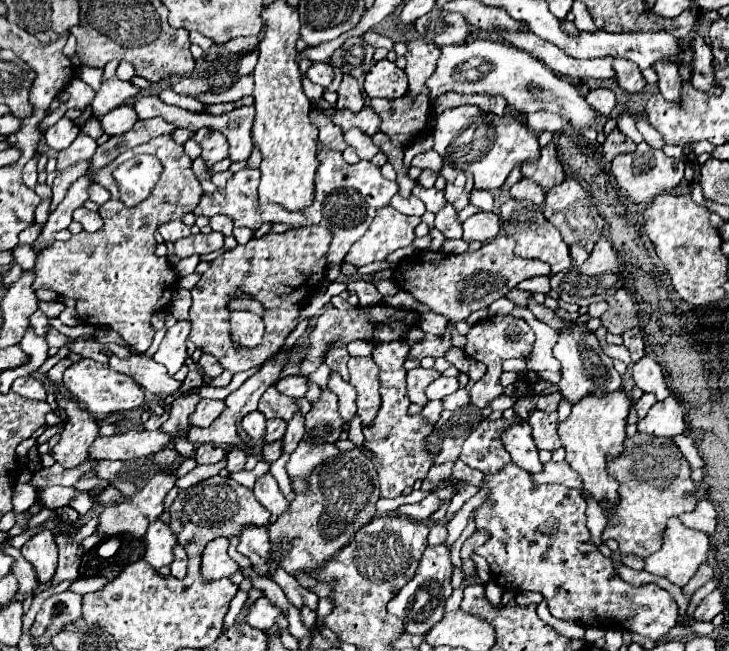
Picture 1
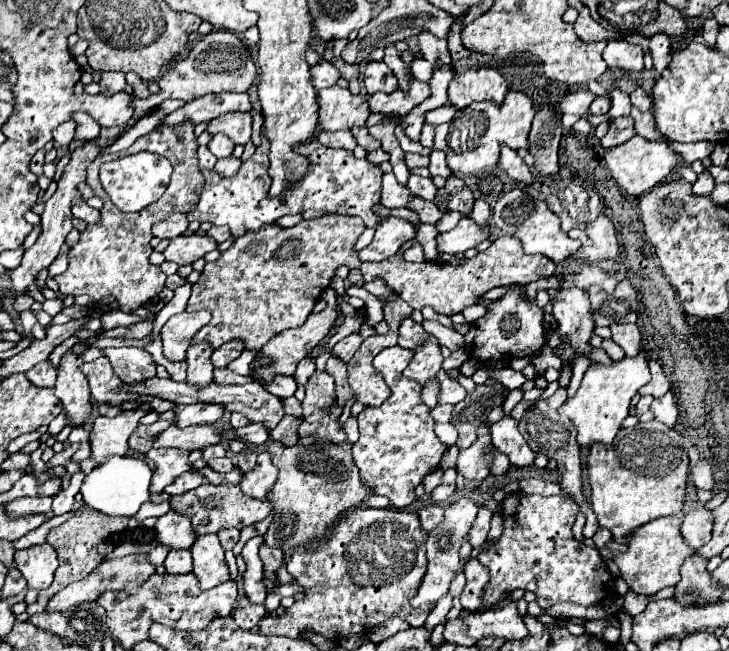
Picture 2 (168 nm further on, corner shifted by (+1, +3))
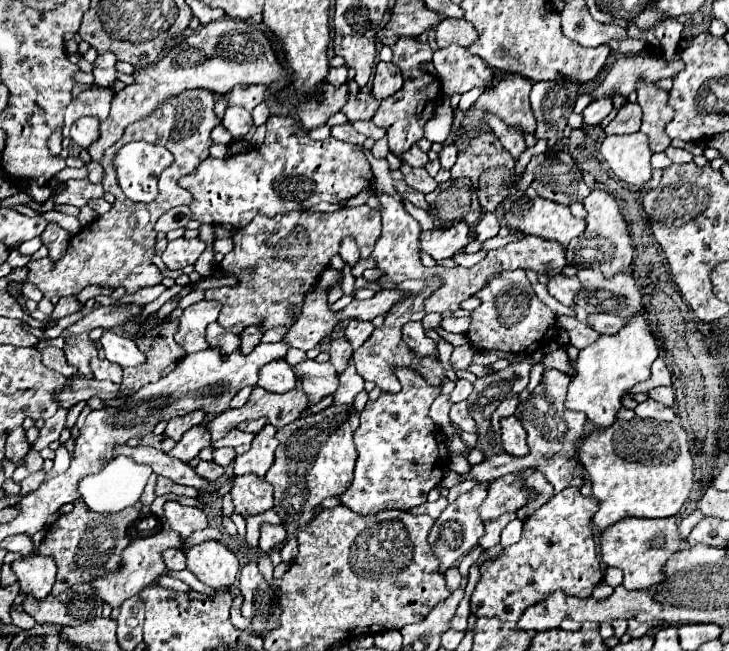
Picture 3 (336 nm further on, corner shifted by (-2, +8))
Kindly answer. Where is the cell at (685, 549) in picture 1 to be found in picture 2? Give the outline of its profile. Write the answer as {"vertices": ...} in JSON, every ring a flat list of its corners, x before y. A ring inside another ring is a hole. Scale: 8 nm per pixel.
{"vertices":[[668,515,636,529,636,533,632,533,632,541,628,543,628,551,614,553,614,563,620,567,620,573,632,591,652,595,668,585,676,585,680,581,682,563,694,553,696,551,686,545,680,533,680,517]]}

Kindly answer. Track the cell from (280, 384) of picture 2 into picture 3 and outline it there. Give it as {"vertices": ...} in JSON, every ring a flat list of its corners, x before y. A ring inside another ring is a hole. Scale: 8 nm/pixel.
{"vertices":[[273,360,259,370,257,386,269,392,289,392,295,388,295,374,285,360]]}

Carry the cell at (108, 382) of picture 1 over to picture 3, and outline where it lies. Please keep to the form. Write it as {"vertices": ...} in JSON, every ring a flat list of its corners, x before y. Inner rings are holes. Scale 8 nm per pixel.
{"vertices":[[93,358,93,360,91,360,91,370,93,370,93,378,95,378,95,380,111,380,111,382,119,384,121,378,123,378,121,366,117,366,117,364,109,362,109,360]]}

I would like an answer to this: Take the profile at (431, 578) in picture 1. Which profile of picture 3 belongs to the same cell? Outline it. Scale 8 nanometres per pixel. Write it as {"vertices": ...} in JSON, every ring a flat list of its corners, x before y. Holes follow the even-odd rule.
{"vertices":[[479,482,471,492,459,496,457,502,449,504,441,512,441,516,435,520,435,526,429,534,429,542,431,542,431,548,433,548,435,556,441,560,441,572,451,568,459,558,465,556,465,552,469,552,471,548,475,548,479,544,479,538,483,536,483,522,479,518,477,508,485,500,487,490,489,490,489,482]]}

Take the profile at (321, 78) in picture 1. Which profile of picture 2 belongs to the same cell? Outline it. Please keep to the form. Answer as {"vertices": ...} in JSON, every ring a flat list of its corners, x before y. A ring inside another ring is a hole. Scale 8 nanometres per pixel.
{"vertices":[[320,59,318,65,310,67,310,75,312,75,312,85,316,89,322,89,322,87,332,87,338,79,340,79,340,73,338,69,328,63,326,59]]}

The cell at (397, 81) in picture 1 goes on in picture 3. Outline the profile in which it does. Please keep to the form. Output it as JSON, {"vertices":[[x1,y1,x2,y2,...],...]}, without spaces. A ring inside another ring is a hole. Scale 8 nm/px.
{"vertices":[[379,62,377,64,377,74,373,80,373,96,377,100,383,100,391,94,395,94,403,84,401,72,399,68,395,68,395,64,391,62]]}

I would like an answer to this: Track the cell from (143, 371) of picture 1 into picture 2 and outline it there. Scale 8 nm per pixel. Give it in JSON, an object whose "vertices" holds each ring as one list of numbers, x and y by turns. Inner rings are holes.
{"vertices":[[118,347,118,349,104,349,104,355,110,359,114,373,126,385,138,385,156,377,158,365,146,349]]}

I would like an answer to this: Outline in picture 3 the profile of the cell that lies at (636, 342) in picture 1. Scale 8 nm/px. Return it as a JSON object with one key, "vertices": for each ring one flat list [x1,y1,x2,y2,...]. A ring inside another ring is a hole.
{"vertices":[[595,312,595,314,587,316,587,324,593,330,597,330,599,334,615,334,615,332,619,332,621,324,625,324,625,322,627,322,625,318,619,318,613,314,603,314,603,312]]}

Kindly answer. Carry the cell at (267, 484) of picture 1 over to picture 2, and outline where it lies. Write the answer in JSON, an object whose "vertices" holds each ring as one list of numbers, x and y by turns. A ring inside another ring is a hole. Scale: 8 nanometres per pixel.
{"vertices":[[258,453,258,463,252,471,244,473,240,489,252,499,266,501,272,485,276,483,276,475,278,475,278,469,272,465,270,453]]}

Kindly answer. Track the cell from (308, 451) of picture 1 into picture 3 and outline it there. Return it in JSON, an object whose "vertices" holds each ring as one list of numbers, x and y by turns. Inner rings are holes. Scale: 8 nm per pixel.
{"vertices":[[351,362,347,366,347,370,343,370,339,374,339,388,337,392,333,394,335,396,335,404,353,404,353,398,357,392,363,390,363,378,357,374,355,370,355,364]]}

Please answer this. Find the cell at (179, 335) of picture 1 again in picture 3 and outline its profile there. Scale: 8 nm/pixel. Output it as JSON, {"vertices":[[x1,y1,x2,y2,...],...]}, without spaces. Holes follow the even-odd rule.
{"vertices":[[201,300,189,308,185,308,179,324,179,332,175,340,185,348,185,352,193,354,199,350,207,350,209,344,205,340,205,328,217,320,221,304,215,300]]}

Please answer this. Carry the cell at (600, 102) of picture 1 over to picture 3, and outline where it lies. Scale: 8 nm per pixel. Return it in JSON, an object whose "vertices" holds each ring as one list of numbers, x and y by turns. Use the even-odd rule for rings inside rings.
{"vertices":[[601,98,601,100,593,100,585,110,583,110,583,122,587,126,595,126,601,124,601,120,613,110,613,102,611,98]]}

